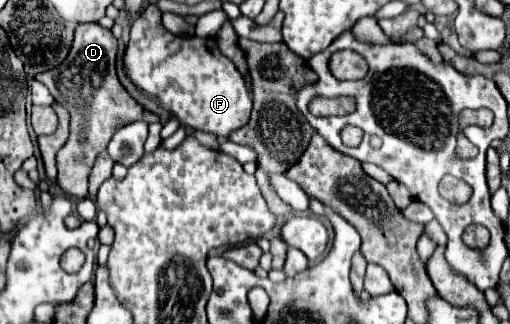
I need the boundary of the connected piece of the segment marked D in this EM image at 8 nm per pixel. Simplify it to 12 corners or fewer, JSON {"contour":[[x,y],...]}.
{"contour":[[84,23],[68,59],[36,75],[70,111],[58,185],[88,195],[116,129],[144,119],[118,81],[118,41]]}

